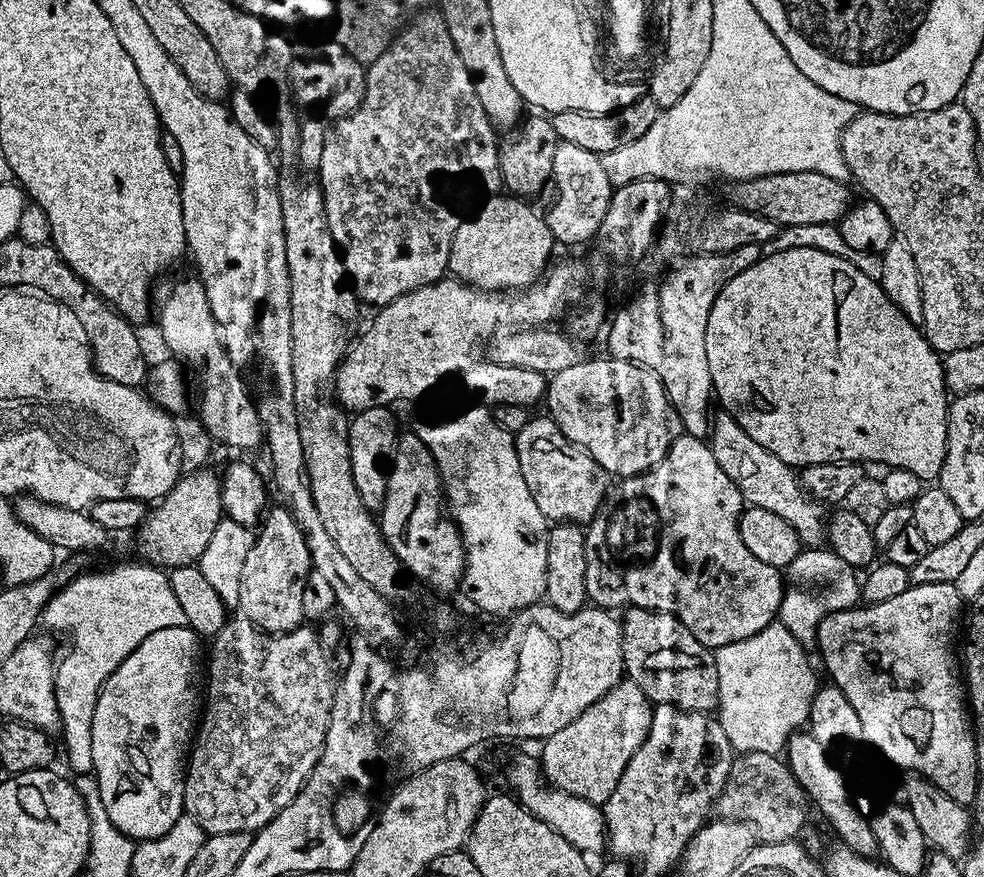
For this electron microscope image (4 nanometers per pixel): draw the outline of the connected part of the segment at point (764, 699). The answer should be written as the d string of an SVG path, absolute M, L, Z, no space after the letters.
M778 622L767 624L762 630L758 630L758 634L754 634L750 638L742 638L742 642L730 642L730 646L722 646L715 649L714 653L718 670L718 719L722 730L726 730L726 738L730 738L730 746L733 753L757 752L758 754L770 754L771 756L783 753L788 742L788 737L808 724L810 706L818 687L818 681L816 681L816 672L812 669L812 664L808 661L808 656L804 652L807 652L805 645L800 644L798 638L794 638L794 634L790 634L790 630L786 630L786 626L782 626Z

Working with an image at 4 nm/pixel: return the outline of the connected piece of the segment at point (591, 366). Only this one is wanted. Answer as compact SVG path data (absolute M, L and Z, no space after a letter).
M589 358L578 362L578 366L569 366L567 370L558 370L548 380L546 393L547 415L579 448L585 448L613 477L637 476L653 468L670 450L676 437L681 435L680 419L674 406L668 401L666 390L657 376L640 364L631 364L628 360Z

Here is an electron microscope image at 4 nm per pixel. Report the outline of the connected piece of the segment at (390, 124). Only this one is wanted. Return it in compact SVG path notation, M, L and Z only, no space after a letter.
M424 10L412 22L413 24L409 28L407 25L397 35L374 63L367 65L364 100L358 106L358 110L335 121L327 129L322 160L318 169L318 176L320 176L318 183L326 206L326 222L330 226L330 234L340 250L340 257L344 259L347 279L363 303L365 300L368 304L376 304L375 306L389 304L402 294L418 290L436 280L445 279L452 239L458 226L466 219L466 213L473 207L472 199L475 196L483 197L485 194L495 193L502 184L497 129L493 128L486 118L486 110L482 110L482 102L478 102L474 82L470 78L466 66L462 66L462 58L458 58L458 50L454 50L454 38L450 38L450 30L446 26L444 16L439 10Z

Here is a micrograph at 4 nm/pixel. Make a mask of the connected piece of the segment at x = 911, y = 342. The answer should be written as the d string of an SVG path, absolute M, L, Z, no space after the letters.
M784 248L781 252L761 255L750 270L742 270L722 286L710 318L706 318L706 362L710 362L712 391L719 407L736 419L738 426L758 442L770 454L782 458L782 462L793 466L805 466L816 463L865 462L884 464L888 468L910 470L918 474L921 482L932 482L939 477L942 462L946 458L946 438L948 437L948 405L950 393L944 383L944 365L941 353L935 352L923 331L911 324L886 298L879 279L875 275L867 276L856 264L851 264L844 256L836 252L827 252L824 248Z

